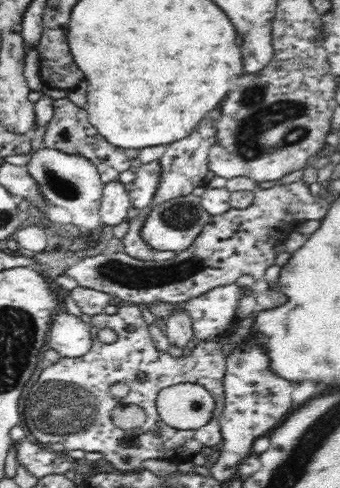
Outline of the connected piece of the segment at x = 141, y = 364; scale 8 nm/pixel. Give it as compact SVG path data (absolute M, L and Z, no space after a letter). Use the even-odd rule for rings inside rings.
M125 304L117 308L117 313L108 316L105 313L91 316L90 332L93 336L91 348L83 356L59 358L48 364L37 376L35 384L29 384L29 392L25 392L25 402L22 415L25 418L25 428L29 428L29 436L33 436L38 444L46 447L61 448L66 450L84 450L85 452L103 452L104 458L111 462L119 471L137 471L143 460L147 458L170 459L177 462L181 459L191 458L195 453L199 453L202 446L218 447L222 442L220 431L219 416L225 406L224 379L226 376L227 362L223 346L217 342L199 342L197 350L189 356L173 358L169 353L157 348L152 341L150 330L137 304ZM109 327L118 334L118 340L112 344L100 343L96 338L96 332L100 328ZM144 371L149 375L149 379L141 383L136 375ZM123 383L129 392L123 397L112 395L111 387L115 384ZM190 383L197 384L205 388L214 398L215 408L211 420L205 426L197 430L179 430L173 427L166 427L159 416L156 407L158 393L175 384ZM116 404L137 404L147 412L149 426L145 424L143 428L131 432L123 432L121 428L113 426L113 420L109 412L115 408Z

